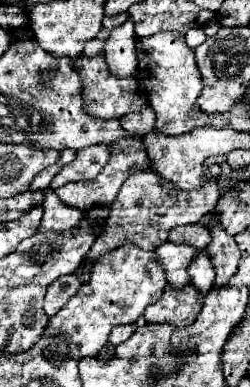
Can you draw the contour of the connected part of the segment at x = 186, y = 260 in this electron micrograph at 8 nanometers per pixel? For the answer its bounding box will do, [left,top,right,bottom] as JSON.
[154,242,200,286]

